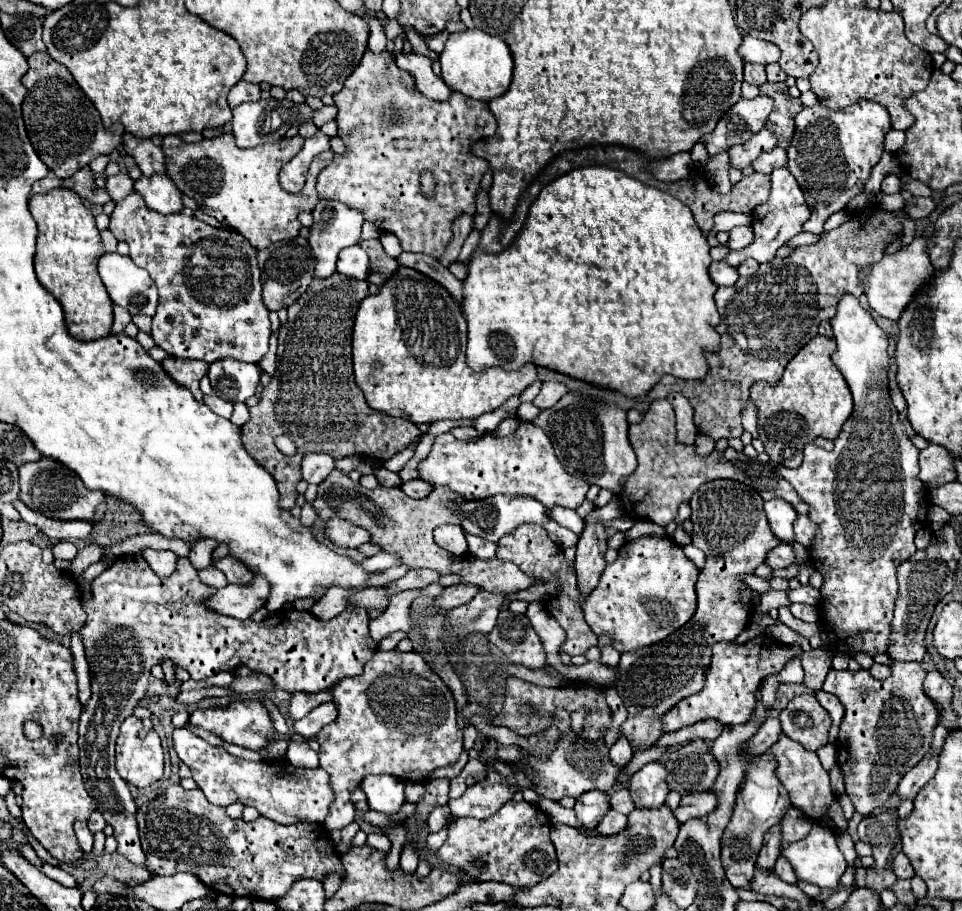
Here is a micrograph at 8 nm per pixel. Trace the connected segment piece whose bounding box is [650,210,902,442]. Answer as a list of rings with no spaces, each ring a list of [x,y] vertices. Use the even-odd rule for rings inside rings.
[[[866,210],[862,216],[856,218],[860,222],[858,228],[852,226],[852,218],[842,224],[838,230],[824,232],[820,242],[814,246],[800,246],[788,258],[774,258],[772,262],[760,264],[758,272],[750,278],[738,278],[738,282],[730,288],[718,288],[716,292],[716,306],[720,312],[720,324],[716,326],[722,344],[720,354],[706,354],[710,372],[704,380],[684,382],[672,376],[664,376],[652,390],[652,394],[670,394],[680,392],[690,406],[694,408],[694,424],[700,434],[710,436],[712,440],[720,438],[740,438],[742,428],[742,410],[750,400],[750,386],[754,382],[766,380],[768,384],[776,384],[792,356],[808,344],[816,334],[822,320],[830,320],[836,314],[836,304],[844,294],[852,294],[856,298],[862,296],[864,286],[860,284],[860,270],[864,266],[872,266],[882,260],[884,248],[890,244],[892,236],[902,230],[900,220],[892,212],[884,210]]]

